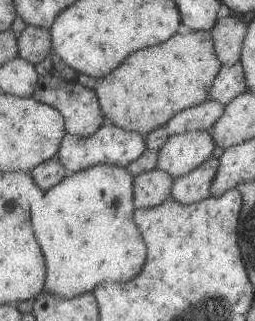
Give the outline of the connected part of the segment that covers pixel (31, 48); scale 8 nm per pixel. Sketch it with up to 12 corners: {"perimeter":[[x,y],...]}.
{"perimeter":[[26,26],[17,38],[18,57],[32,65],[52,48],[49,31]]}

